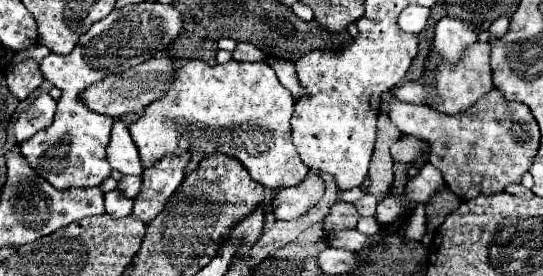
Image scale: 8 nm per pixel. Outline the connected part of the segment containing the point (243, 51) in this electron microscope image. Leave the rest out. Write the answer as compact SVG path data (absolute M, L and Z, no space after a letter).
M237 44L237 50L233 52L233 58L239 60L239 62L263 62L265 60L265 54L255 48L253 44Z

